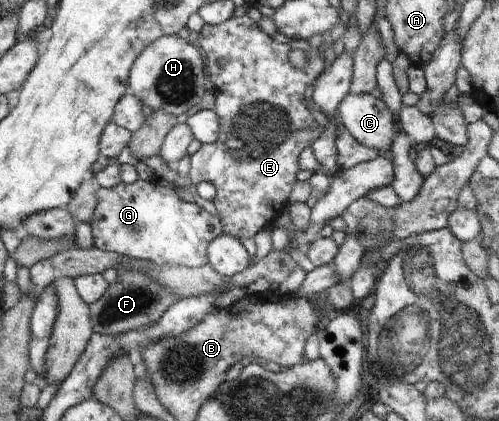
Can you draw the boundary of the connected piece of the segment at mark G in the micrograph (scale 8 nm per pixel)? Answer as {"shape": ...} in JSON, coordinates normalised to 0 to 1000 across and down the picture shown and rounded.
{"shape":[[[279,425],[275,435],[242,432],[222,449],[196,444],[198,482],[180,534],[188,568],[186,582],[216,599],[234,599],[246,610],[285,615],[315,629],[351,627],[371,634],[403,634],[419,622],[419,582],[443,553],[443,525],[423,515],[415,499],[399,496],[391,480],[369,475],[351,444],[321,439],[315,425]]]}

